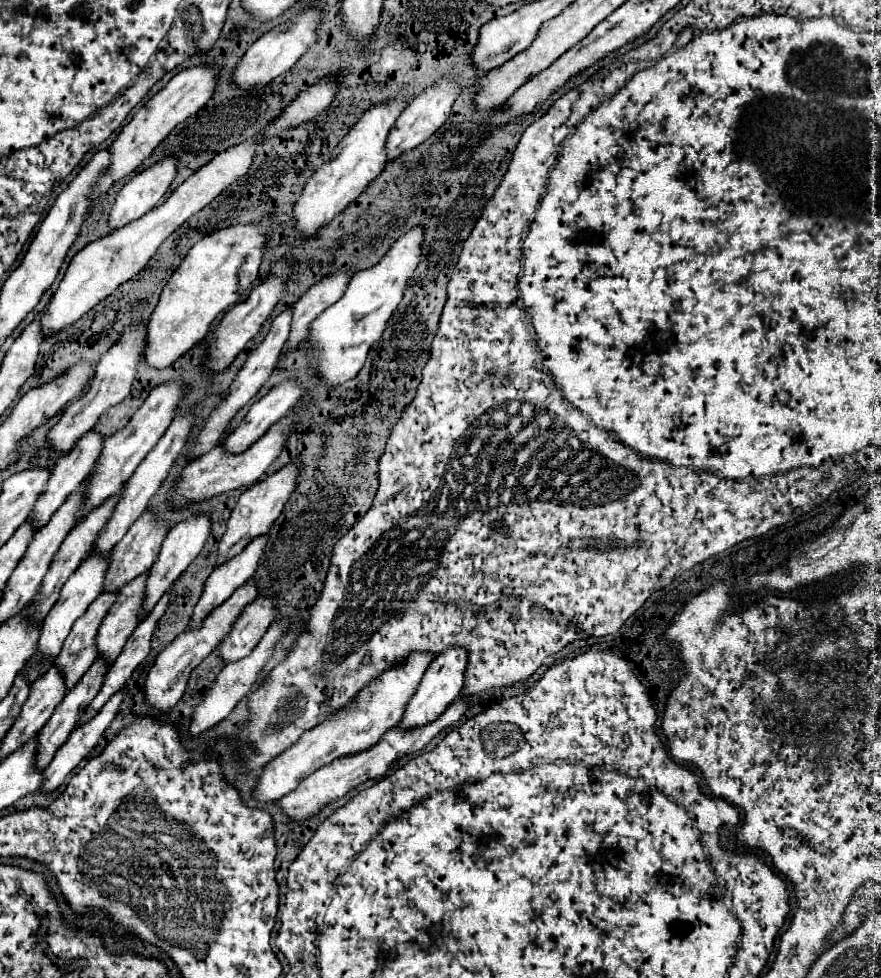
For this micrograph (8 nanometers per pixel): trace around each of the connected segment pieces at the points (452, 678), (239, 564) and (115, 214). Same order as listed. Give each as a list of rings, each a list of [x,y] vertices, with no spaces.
[[[450,646],[440,656],[436,656],[432,660],[432,664],[428,666],[428,670],[424,672],[420,688],[410,698],[408,710],[404,712],[400,726],[402,728],[416,728],[416,726],[424,726],[424,724],[436,720],[446,710],[446,706],[454,698],[458,698],[458,694],[460,694],[460,690],[464,686],[464,670],[466,670],[466,666],[468,666],[468,650],[464,650],[462,646]]]
[[[262,534],[256,540],[252,540],[238,556],[234,556],[232,560],[226,560],[224,566],[220,564],[206,580],[204,584],[204,592],[202,598],[198,600],[196,608],[194,608],[194,616],[190,620],[190,626],[198,626],[200,620],[216,606],[220,606],[224,600],[228,600],[228,596],[232,596],[232,592],[242,586],[258,568],[258,562],[264,554],[264,548],[268,544],[270,534]]]
[[[166,154],[152,166],[132,176],[118,192],[116,202],[108,214],[110,226],[116,230],[156,208],[162,196],[168,192],[176,174],[178,174],[178,158]]]

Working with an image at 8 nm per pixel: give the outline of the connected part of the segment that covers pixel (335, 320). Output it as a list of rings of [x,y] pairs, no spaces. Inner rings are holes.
[[[414,226],[404,232],[390,250],[382,256],[382,260],[366,270],[360,270],[352,276],[344,296],[326,308],[310,326],[310,356],[316,360],[316,372],[324,378],[328,386],[342,384],[354,378],[366,356],[368,350],[376,340],[380,340],[390,316],[398,308],[404,298],[404,290],[408,288],[408,280],[416,272],[416,266],[422,260],[422,244],[424,244],[424,226]]]

